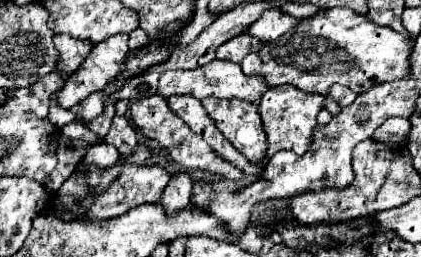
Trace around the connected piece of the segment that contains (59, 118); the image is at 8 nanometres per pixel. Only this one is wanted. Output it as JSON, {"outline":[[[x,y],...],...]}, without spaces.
{"outline":[[[57,90],[57,92],[51,94],[51,106],[49,106],[49,120],[51,120],[57,128],[61,128],[63,124],[73,122],[71,110],[61,110],[61,108],[57,106],[57,94],[59,94],[59,92],[61,92],[61,90]]]}

